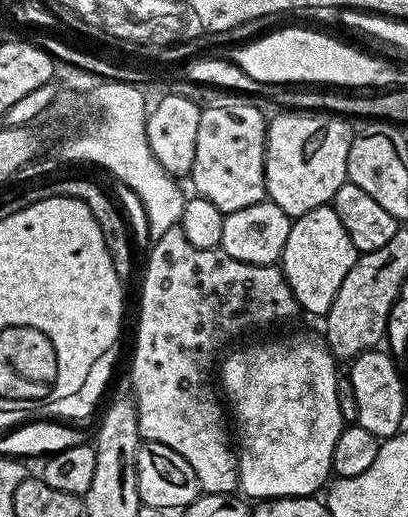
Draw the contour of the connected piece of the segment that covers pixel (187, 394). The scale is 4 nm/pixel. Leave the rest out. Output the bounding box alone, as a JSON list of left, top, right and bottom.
[131,226,301,494]

